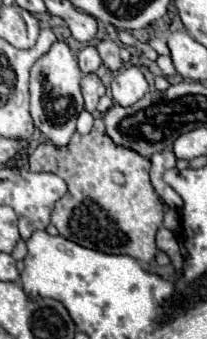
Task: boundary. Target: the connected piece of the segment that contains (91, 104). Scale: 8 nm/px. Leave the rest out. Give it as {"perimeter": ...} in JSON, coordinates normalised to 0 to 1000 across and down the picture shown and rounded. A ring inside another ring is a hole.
{"perimeter":[[[440,215],[440,221],[411,221],[391,233],[391,274],[411,292],[411,322],[430,333],[459,333],[478,292],[507,280],[507,251],[488,245],[488,233],[459,215]]]}

